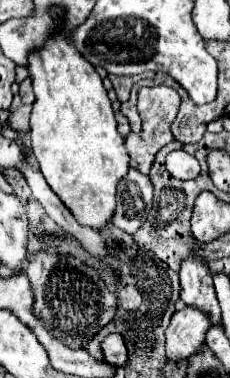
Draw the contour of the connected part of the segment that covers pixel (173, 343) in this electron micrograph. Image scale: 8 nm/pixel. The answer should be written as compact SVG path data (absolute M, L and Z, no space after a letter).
M186 307L172 315L172 321L166 329L166 355L170 359L188 359L204 343L204 335L212 321L200 309Z

